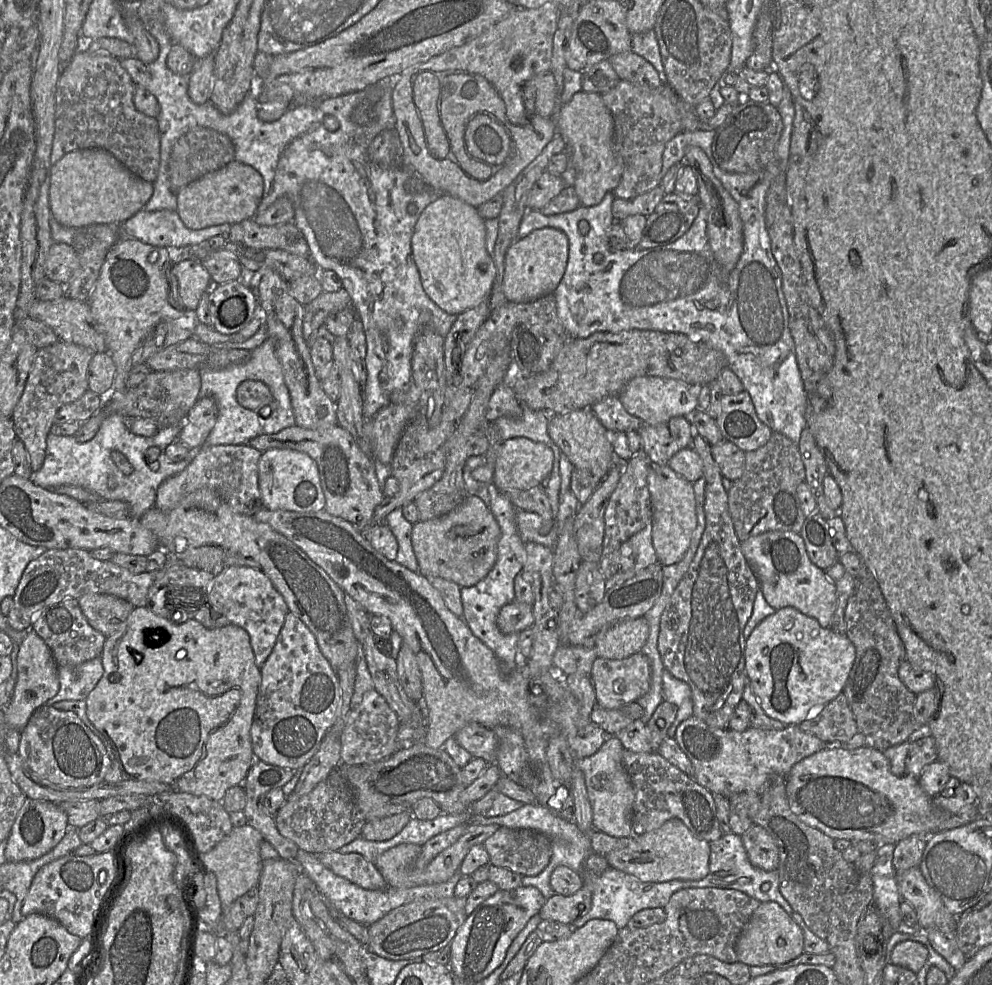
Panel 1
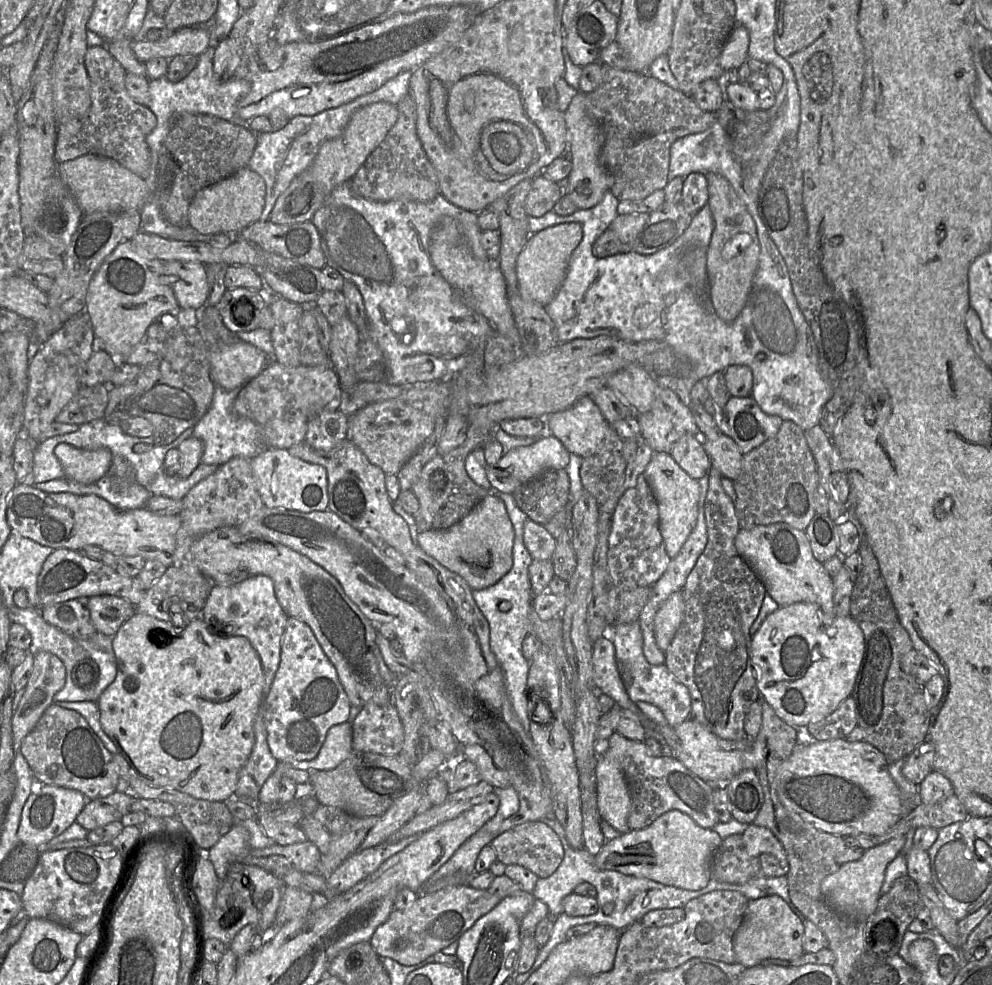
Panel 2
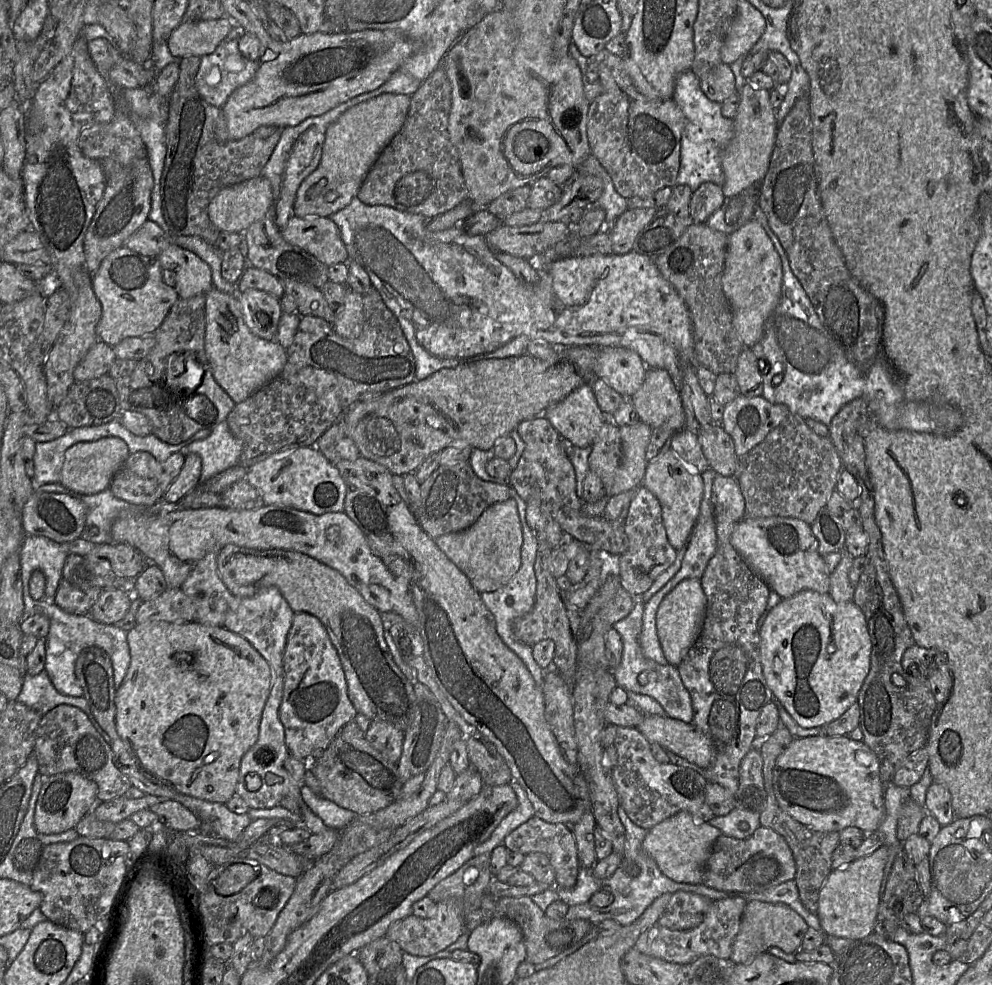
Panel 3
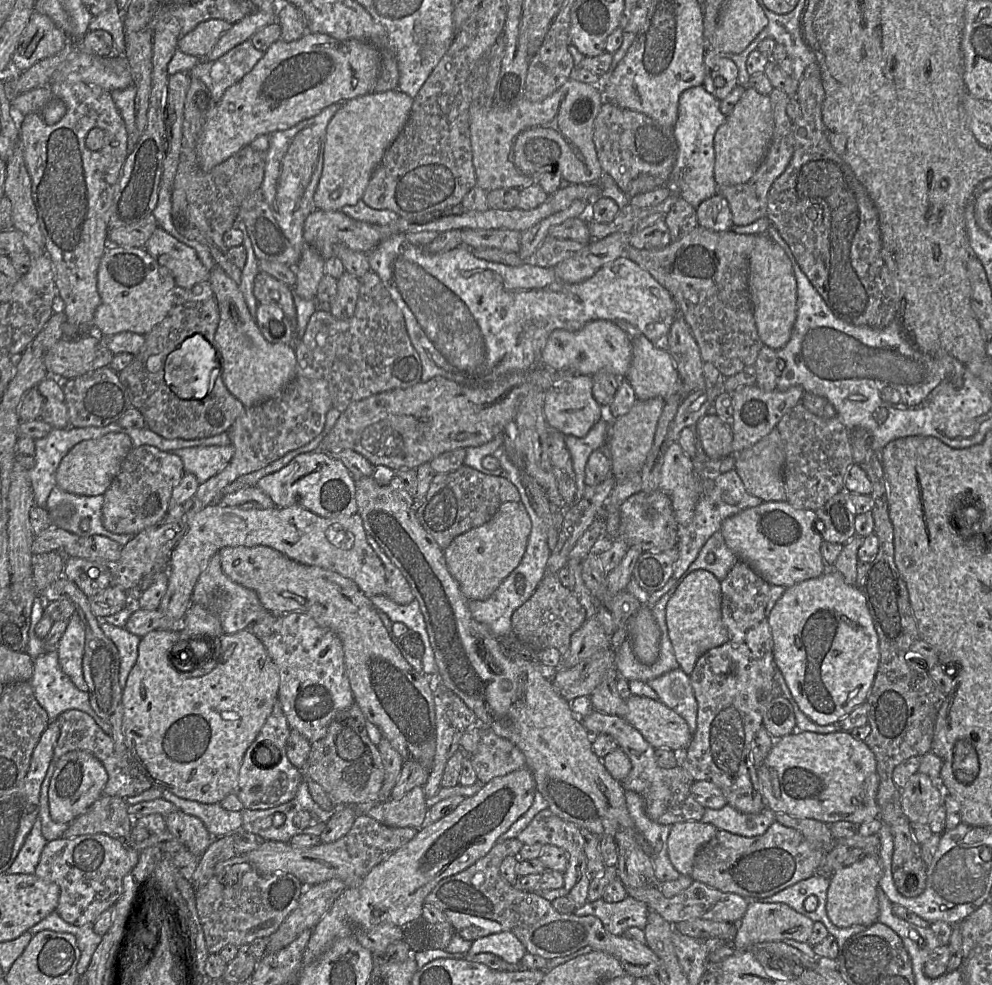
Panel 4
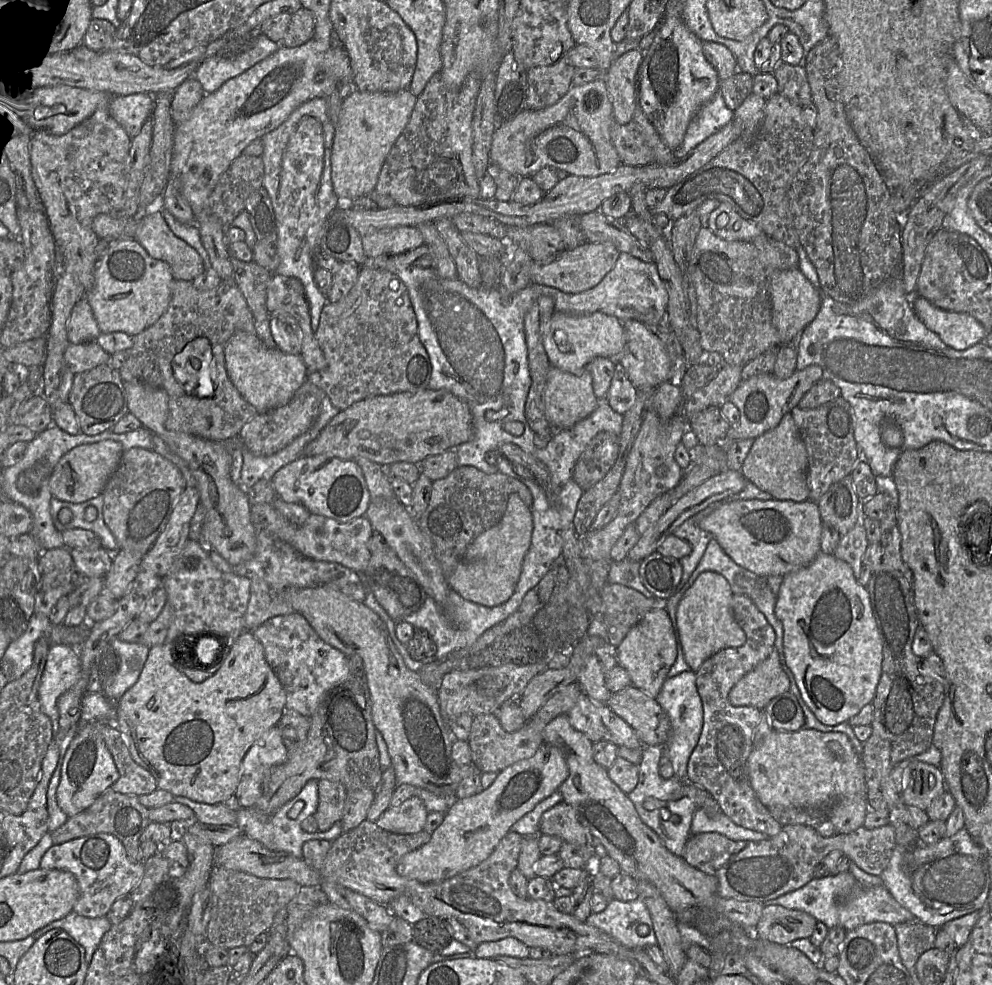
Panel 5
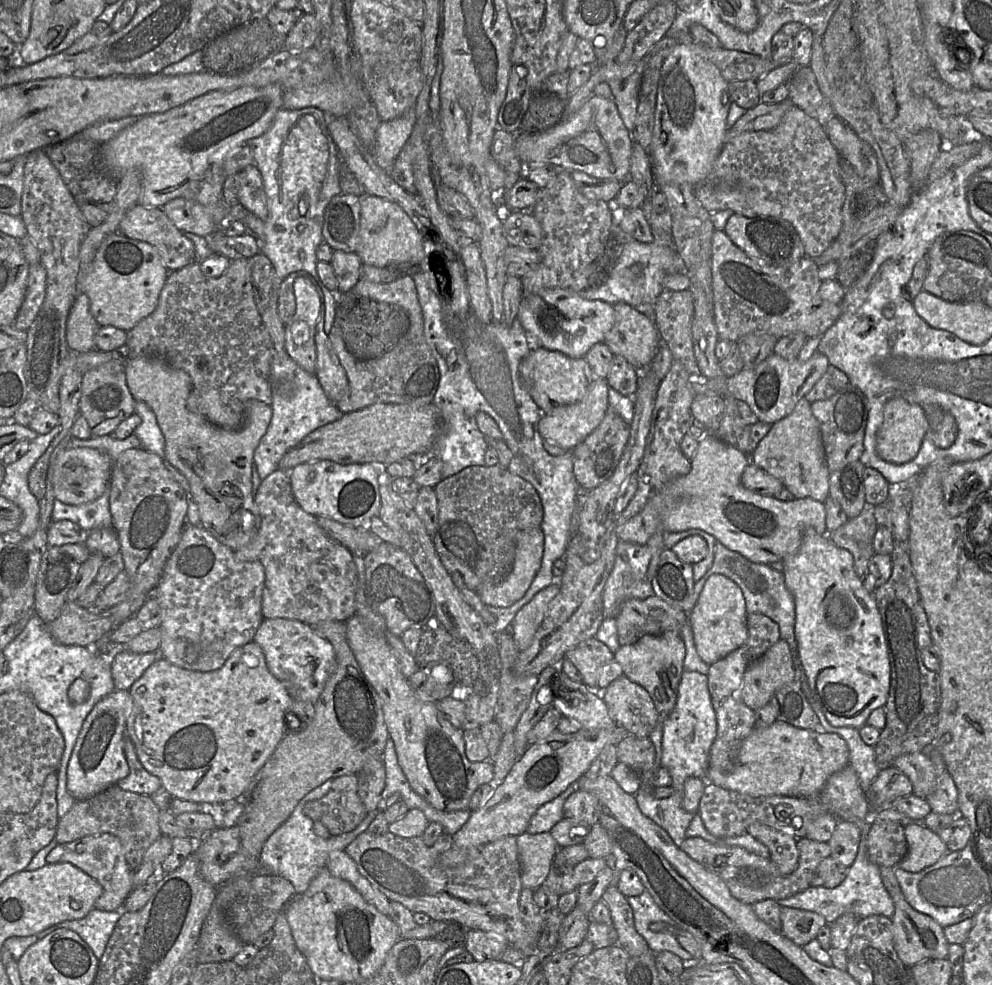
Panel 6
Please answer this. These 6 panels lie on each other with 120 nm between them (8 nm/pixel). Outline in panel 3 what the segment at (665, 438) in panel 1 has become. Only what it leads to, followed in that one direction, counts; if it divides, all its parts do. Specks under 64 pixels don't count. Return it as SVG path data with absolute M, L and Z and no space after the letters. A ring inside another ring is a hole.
M648 368L642 386L631 400L639 420L652 429L662 426L680 431L686 426L681 393L664 369Z

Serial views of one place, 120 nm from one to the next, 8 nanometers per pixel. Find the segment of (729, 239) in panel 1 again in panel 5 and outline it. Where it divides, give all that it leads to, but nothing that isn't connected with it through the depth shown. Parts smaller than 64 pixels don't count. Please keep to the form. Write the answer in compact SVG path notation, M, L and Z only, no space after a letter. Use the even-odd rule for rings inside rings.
M798 268L775 271L769 278L769 291L773 324L779 332L781 345L789 344L799 338L817 316L822 301L821 291Z

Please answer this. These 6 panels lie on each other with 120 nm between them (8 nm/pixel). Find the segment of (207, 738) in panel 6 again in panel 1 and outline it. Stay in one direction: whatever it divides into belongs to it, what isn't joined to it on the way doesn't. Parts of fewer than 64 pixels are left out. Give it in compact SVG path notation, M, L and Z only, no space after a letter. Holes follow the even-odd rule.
M137 606L133 608L119 629L114 634L106 637L100 657L104 673L85 699L86 714L111 746L114 758L123 773L123 779L158 781L169 785L172 790L206 796L217 801L223 800L229 788L244 782L255 758L250 730L256 709L261 673L255 663L250 637L243 628L230 624L220 628L208 629L195 619L176 624L167 618L156 615L145 606Z

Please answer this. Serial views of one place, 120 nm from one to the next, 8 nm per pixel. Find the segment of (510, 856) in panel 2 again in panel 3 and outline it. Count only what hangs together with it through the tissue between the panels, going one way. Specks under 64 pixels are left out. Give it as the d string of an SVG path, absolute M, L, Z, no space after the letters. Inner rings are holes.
M532 817L507 835L502 845L510 852L519 852L524 855L533 852L547 854L555 871L554 888L571 889L576 884L580 863L576 840L570 825L549 823L538 817Z

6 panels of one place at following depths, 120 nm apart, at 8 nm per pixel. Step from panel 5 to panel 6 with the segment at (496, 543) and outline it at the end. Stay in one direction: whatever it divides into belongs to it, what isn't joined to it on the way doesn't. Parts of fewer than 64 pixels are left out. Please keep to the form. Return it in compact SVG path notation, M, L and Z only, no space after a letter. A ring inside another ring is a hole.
M541 528L517 534L511 570L498 583L484 583L476 592L487 606L506 608L520 600L530 588L542 563L544 534Z

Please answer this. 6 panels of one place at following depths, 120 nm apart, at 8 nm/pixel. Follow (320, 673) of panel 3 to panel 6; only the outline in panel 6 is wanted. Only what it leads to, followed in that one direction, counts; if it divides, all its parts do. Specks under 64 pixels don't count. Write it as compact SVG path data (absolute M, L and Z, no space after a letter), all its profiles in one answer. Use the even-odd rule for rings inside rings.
M264 619L253 639L262 649L271 674L282 683L292 700L315 703L335 665L335 652L329 641L299 620Z

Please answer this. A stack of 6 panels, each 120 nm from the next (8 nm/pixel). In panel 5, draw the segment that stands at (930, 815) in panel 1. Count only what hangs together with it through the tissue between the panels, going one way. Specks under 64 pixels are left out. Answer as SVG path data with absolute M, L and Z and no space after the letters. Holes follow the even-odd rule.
M805 727L792 732L774 729L759 745L754 746L748 757L747 768L750 784L765 806L783 805L821 810L826 819L834 824L838 834L847 834L863 826L870 810L861 756L843 732L822 732Z

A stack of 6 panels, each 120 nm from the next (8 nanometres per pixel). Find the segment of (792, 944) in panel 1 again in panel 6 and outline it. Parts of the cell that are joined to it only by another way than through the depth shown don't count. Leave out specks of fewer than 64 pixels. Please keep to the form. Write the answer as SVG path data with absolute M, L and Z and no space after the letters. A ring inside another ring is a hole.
M790 907L781 908L780 918L780 932L801 947L814 940L819 930L827 925L820 914Z

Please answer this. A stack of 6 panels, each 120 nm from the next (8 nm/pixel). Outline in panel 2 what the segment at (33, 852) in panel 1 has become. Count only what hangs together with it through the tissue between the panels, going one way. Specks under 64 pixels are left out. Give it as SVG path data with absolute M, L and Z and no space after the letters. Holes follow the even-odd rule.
M34 780L32 793L26 801L17 832L20 843L40 847L53 838L62 834L72 823L76 821L82 811L87 798L79 791L42 784Z

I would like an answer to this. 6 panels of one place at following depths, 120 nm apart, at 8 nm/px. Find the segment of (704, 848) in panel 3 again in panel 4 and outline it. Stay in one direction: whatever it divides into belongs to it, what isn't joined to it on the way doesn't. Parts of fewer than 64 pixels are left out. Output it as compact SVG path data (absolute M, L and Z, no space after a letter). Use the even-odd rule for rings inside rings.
M686 821L672 825L668 837L668 856L680 875L690 875L699 849L718 831L713 824Z

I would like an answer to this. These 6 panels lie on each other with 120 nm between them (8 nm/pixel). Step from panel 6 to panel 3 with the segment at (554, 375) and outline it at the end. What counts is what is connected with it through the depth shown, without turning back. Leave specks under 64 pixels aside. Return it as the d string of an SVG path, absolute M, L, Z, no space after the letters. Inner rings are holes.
M591 383L578 387L543 415L562 438L580 448L592 446L607 418L596 402Z

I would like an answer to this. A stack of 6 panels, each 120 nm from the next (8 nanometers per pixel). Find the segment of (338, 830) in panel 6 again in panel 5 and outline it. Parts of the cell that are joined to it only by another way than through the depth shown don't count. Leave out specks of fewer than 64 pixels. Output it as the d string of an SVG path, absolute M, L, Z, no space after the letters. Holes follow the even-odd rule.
M319 780L317 785L318 807L313 816L318 823L319 831L326 831L339 824L348 792L338 782Z

